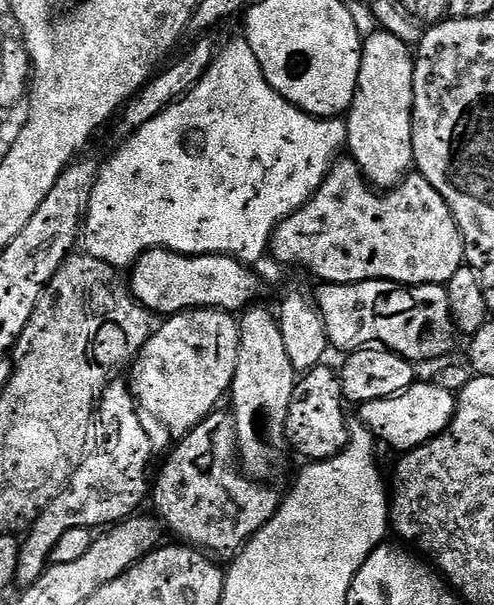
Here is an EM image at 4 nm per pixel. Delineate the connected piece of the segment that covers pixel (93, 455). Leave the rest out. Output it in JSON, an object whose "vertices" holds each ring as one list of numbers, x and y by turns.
{"vertices":[[112,380,102,391,102,397,98,400,96,413,92,423,92,445,88,453,78,466,78,471,70,477,70,482,66,489,61,490,44,508,44,512,34,521,33,526,29,527,22,543,22,556,19,562,19,572,17,585,27,588,33,585,43,573,45,573,50,562,50,553,52,548,68,532,77,526,89,526,91,528,106,528,111,524,117,524,123,518,131,517,134,510,141,504,152,490,152,474,150,478,150,457,154,454,154,446,150,443,150,434,146,431,147,423,140,413,135,401,134,395,130,393,129,385,125,381]]}

